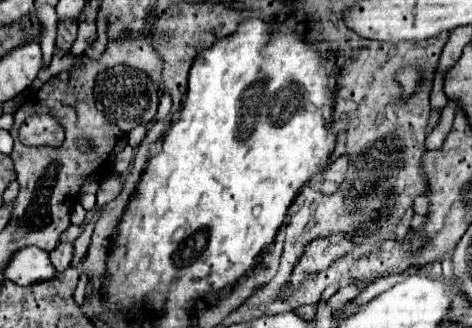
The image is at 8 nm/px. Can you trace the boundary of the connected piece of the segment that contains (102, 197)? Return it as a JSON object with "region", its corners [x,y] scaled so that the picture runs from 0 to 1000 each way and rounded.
{"region":[[[244,527],[235,540],[227,540],[214,564],[210,564],[210,582],[206,582],[206,625],[218,631],[227,619],[235,619],[239,607],[248,607],[261,582],[261,558],[256,558],[256,540]]]}

